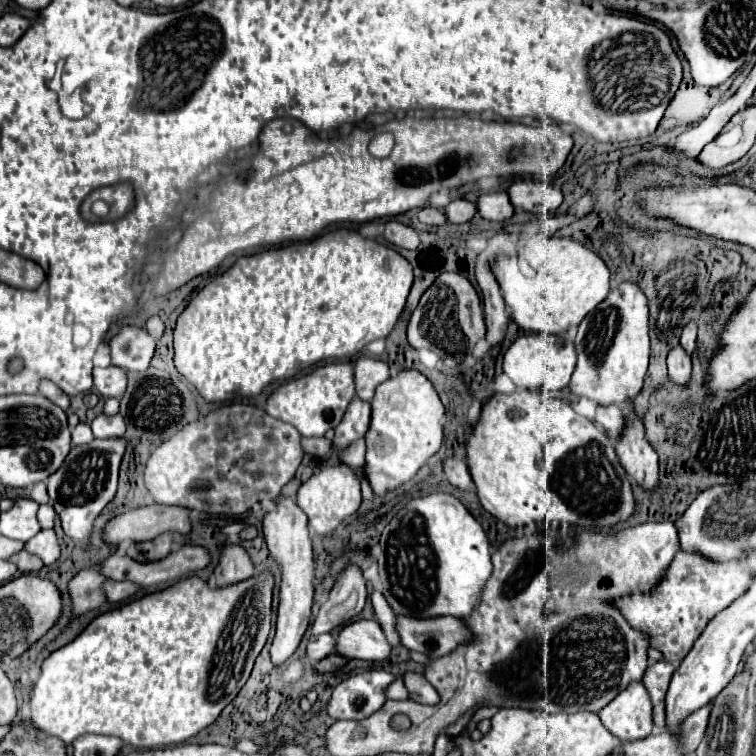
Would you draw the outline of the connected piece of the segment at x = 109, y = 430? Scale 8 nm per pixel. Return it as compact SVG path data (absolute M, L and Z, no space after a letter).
M98 415L92 421L92 433L98 439L108 439L108 437L122 437L126 431L124 419L122 415L114 415L114 417L106 417L106 415Z

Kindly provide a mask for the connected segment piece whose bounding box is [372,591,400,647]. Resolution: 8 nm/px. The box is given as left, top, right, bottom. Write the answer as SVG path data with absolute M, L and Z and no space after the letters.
M380 591L372 593L372 605L374 605L374 611L376 611L376 619L380 621L390 645L400 647L400 635L396 633L396 615L392 613L390 605L386 603L386 599Z

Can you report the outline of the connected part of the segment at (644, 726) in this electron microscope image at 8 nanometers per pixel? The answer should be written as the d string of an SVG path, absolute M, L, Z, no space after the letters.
M632 683L600 713L600 721L622 741L638 741L652 735L652 703L642 683Z

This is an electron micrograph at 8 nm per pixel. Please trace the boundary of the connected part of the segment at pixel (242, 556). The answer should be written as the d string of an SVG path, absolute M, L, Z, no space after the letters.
M228 545L228 549L222 551L222 559L214 571L214 577L216 587L228 587L246 581L254 577L252 561L248 559L246 551L240 545Z

